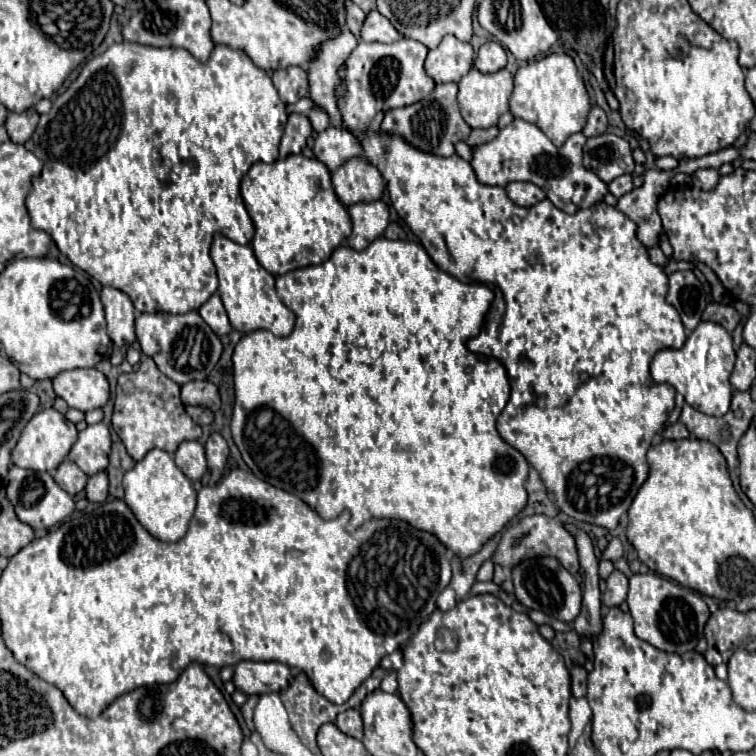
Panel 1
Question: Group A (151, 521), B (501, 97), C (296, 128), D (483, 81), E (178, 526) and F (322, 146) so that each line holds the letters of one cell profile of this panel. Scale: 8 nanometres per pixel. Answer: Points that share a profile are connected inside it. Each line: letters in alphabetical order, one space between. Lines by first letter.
A E
B D
C
F

